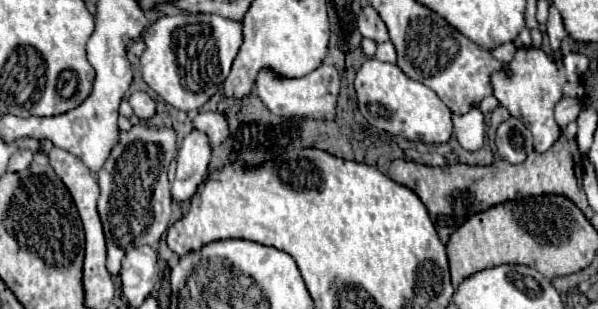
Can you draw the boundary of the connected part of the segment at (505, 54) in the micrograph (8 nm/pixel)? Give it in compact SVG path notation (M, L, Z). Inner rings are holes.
M512 42L502 44L502 46L498 46L498 48L492 50L494 58L498 58L498 60L502 60L502 62L510 62L510 60L514 58L514 52L516 52L516 46L514 46Z

